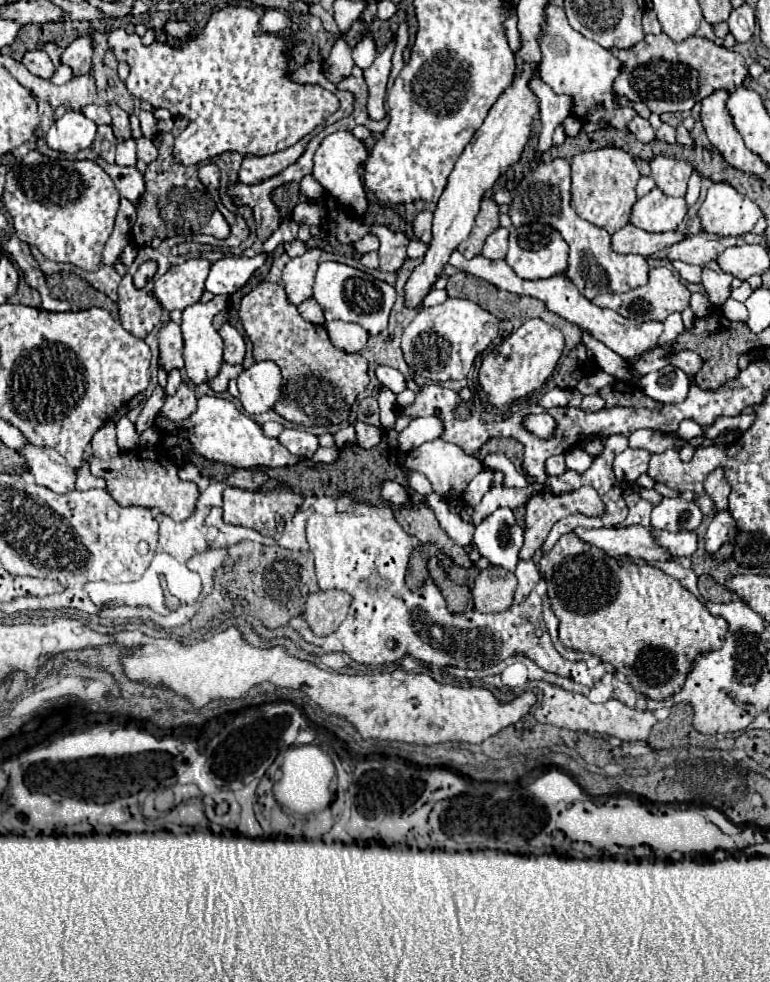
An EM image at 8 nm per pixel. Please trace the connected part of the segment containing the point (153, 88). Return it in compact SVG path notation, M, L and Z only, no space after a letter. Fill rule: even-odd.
M229 5L213 11L203 31L177 47L159 41L143 47L141 37L137 33L129 35L125 29L111 31L107 35L107 43L117 61L125 61L131 67L125 83L133 97L149 101L153 107L169 109L175 119L189 119L187 131L175 139L173 147L175 161L183 165L197 165L227 151L241 155L269 155L283 151L309 135L339 109L339 99L331 91L317 85L301 85L287 75L291 51L289 41L263 31L259 15L249 7Z

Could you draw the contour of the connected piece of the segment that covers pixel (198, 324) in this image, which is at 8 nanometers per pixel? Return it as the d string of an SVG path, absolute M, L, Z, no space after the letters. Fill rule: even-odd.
M215 295L209 303L195 303L191 307L187 307L183 311L183 323L181 323L181 331L183 331L183 339L185 339L185 371L187 377L193 385L201 385L211 381L213 377L219 375L221 365L223 365L223 339L221 335L213 329L211 319L219 313L227 309L227 295Z

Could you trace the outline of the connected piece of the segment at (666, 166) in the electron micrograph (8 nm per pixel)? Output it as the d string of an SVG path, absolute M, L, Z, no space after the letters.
M655 157L651 161L651 177L655 179L657 187L671 197L683 197L687 191L687 181L691 177L693 169L687 165L687 161L675 159L675 157Z

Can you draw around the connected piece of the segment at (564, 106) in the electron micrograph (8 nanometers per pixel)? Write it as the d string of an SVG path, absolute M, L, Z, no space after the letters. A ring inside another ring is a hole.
M535 77L535 81L531 81L531 89L533 93L539 97L539 103L541 103L541 123L543 123L543 129L541 129L541 135L539 135L539 143L537 143L537 157L541 157L545 151L551 149L551 137L553 137L553 131L557 125L563 123L563 119L569 115L569 109L571 109L571 97L567 95L555 95L553 89L543 83L541 79Z

